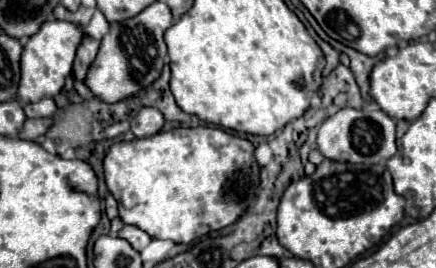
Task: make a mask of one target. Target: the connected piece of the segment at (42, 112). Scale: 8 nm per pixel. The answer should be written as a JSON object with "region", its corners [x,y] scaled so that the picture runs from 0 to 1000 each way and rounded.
{"region":[[[99,366],[94,381],[80,388],[53,388],[53,418],[62,440],[108,440],[131,418],[131,396],[117,366]]]}

